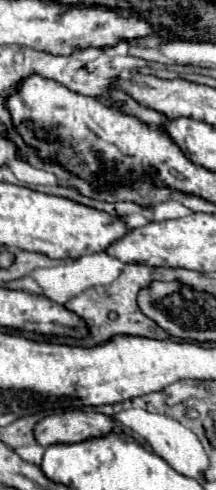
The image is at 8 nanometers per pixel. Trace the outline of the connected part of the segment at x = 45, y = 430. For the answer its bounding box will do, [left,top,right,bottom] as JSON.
[36,411,118,447]

